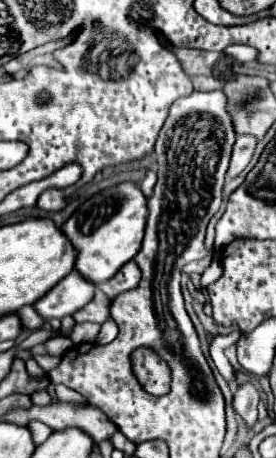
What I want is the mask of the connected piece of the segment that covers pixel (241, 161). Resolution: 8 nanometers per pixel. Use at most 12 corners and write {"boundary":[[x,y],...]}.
{"boundary":[[236,138],[228,168],[236,178],[248,166],[256,148],[254,138]]}

